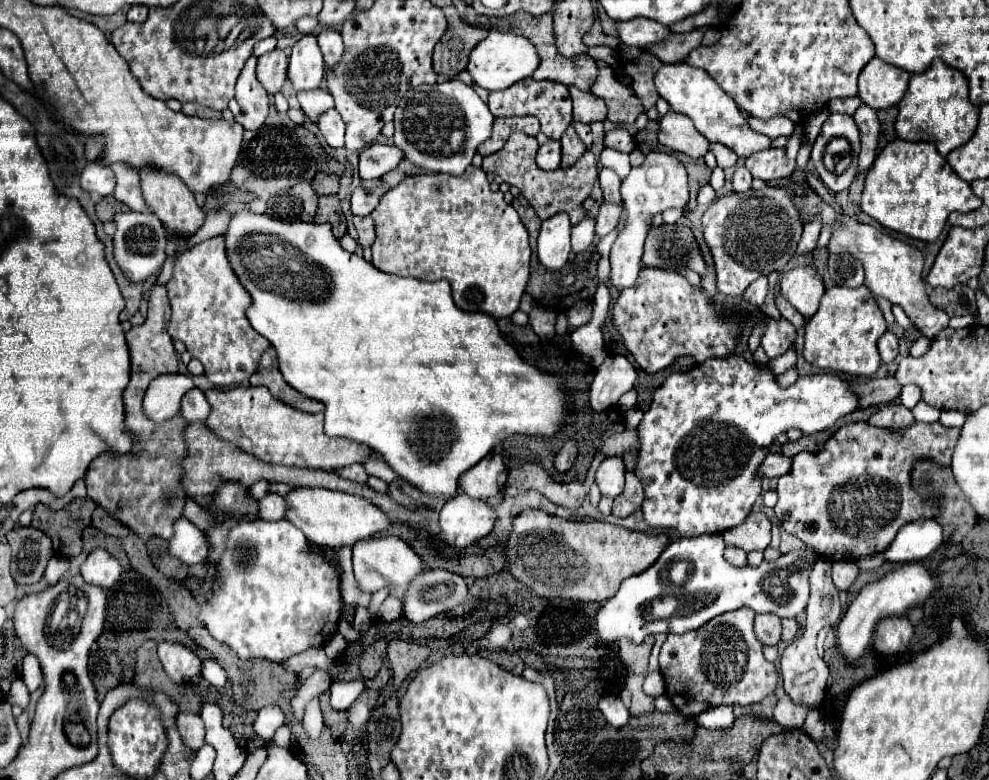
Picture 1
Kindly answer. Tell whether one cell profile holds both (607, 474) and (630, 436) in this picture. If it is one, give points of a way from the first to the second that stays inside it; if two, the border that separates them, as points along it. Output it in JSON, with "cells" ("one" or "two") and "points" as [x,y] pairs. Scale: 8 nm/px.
{"cells":"two","points":[[606,457],[621,457],[622,461],[624,462],[626,471]]}

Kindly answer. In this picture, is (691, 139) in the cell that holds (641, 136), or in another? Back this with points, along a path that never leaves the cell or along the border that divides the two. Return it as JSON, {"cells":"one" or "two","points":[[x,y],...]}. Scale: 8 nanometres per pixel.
{"cells":"two","points":[[657,121],[659,127],[657,132],[658,141],[660,141],[660,143],[662,145],[665,145],[667,148],[670,148],[672,152]]}

